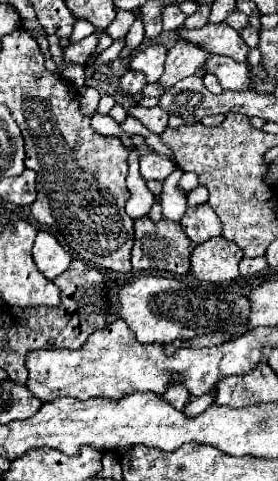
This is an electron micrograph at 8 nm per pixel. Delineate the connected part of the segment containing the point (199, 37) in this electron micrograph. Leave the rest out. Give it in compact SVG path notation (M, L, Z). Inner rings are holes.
M207 23L205 27L199 27L199 29L181 27L181 29L177 29L177 37L197 45L199 49L203 49L207 53L225 55L239 63L247 61L249 47L243 45L243 41L239 41L237 31L233 27L229 27L227 23L223 23L223 25Z

